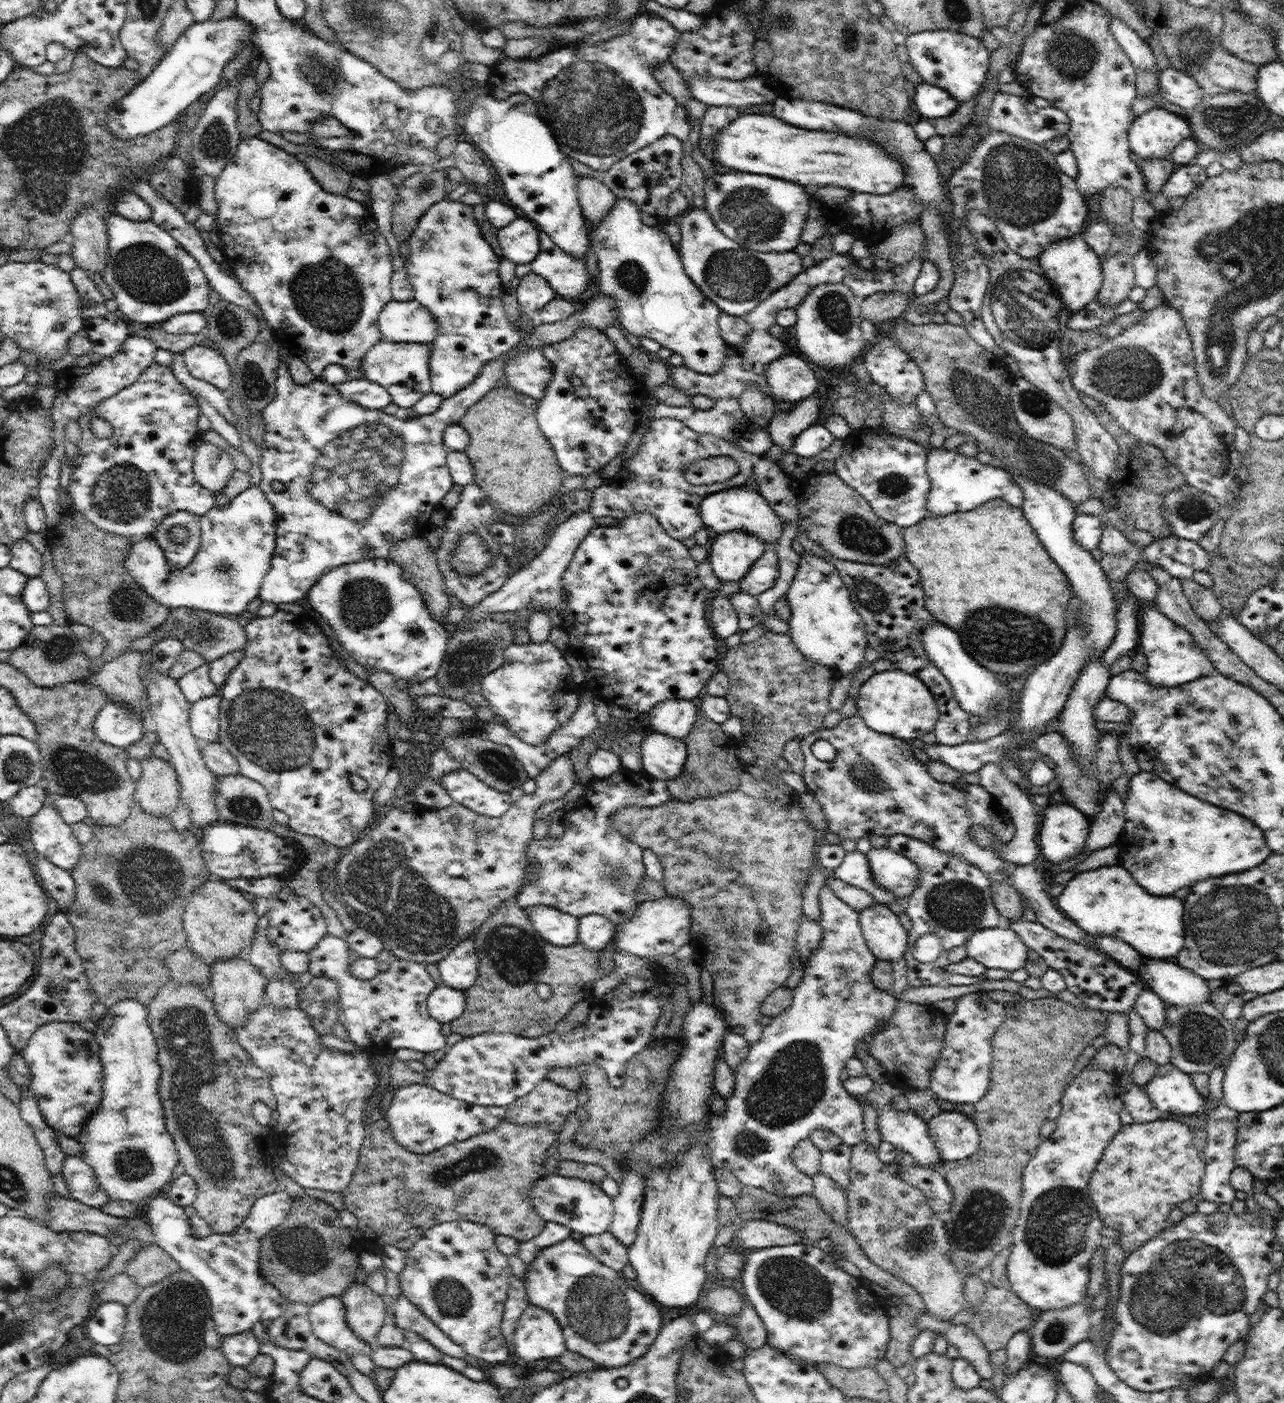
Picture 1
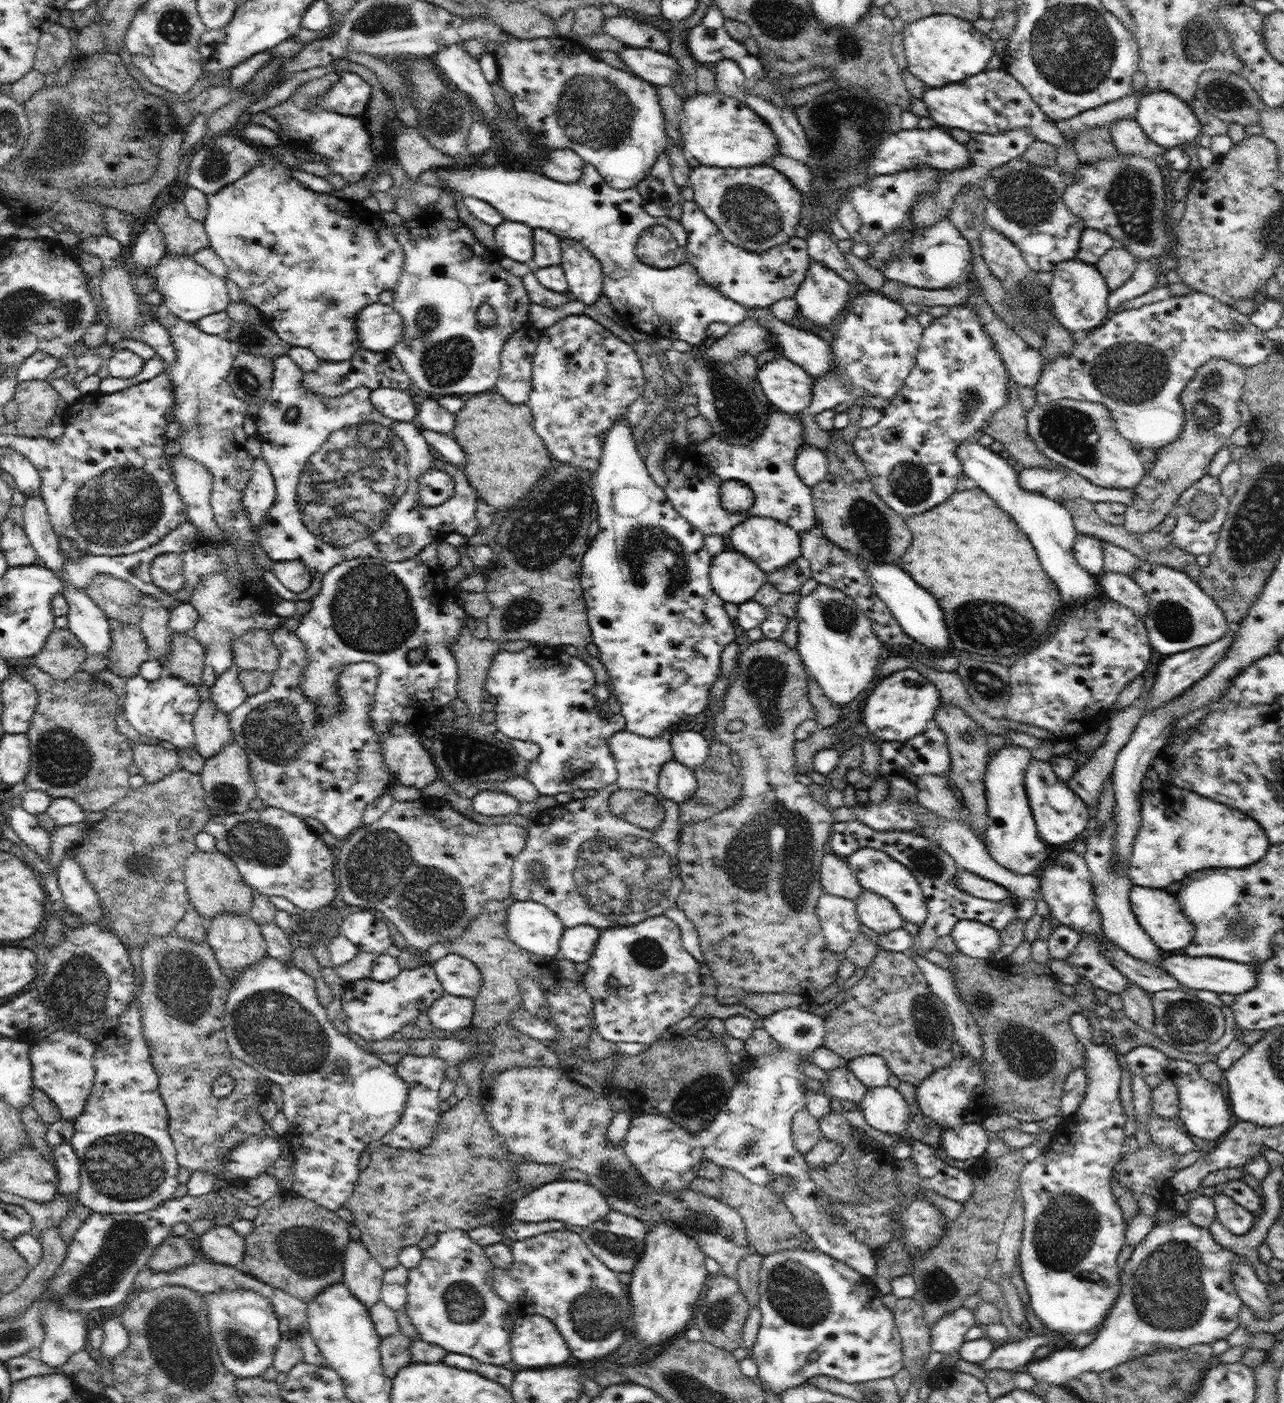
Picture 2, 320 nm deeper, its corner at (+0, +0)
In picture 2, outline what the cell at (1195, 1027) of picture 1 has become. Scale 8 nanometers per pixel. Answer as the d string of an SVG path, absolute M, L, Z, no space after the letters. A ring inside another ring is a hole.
M1187 989L1160 990L1151 993L1154 1031L1166 1043L1182 1052L1205 1053L1225 1033L1225 1016L1221 1008L1204 1001Z

